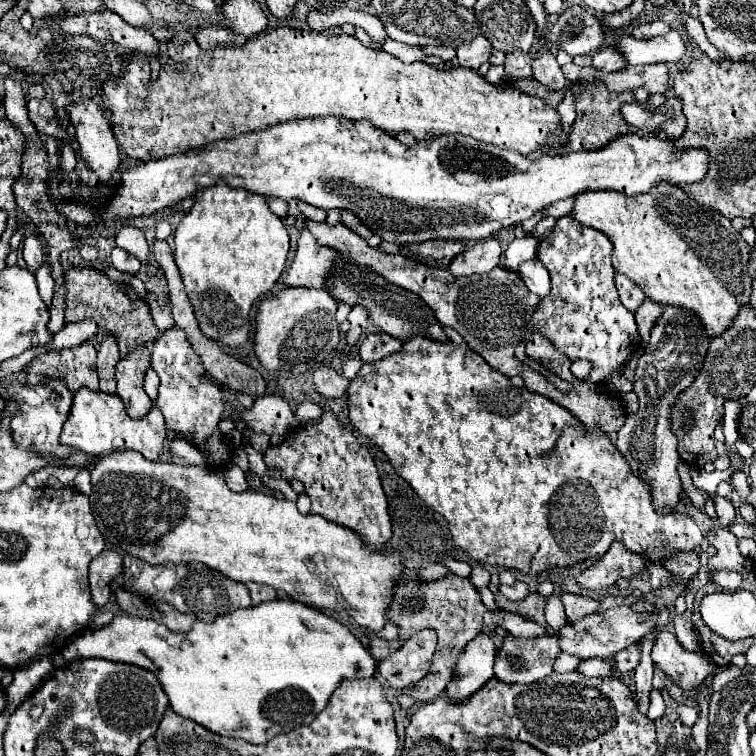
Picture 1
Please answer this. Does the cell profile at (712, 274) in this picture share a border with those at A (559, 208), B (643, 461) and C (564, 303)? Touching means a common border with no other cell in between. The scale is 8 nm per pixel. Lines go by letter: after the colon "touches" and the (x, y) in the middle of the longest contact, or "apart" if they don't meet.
A: touches (572, 205)
B: touches (693, 313)
C: touches (600, 232)

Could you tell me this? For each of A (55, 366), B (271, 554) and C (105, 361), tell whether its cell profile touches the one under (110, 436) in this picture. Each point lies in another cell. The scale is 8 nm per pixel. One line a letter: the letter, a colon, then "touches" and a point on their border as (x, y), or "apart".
A: touches (86, 387)
B: touches (132, 450)
C: touches (107, 392)

